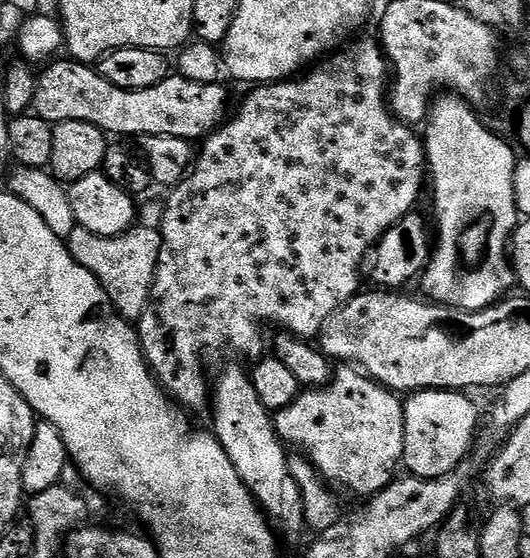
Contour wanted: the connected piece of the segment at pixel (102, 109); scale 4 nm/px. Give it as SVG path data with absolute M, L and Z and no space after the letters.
M58 57L50 65L46 72L39 74L32 111L52 124L88 121L88 125L96 125L110 137L163 135L201 141L226 115L226 91L221 82L201 83L174 73L160 81L160 85L152 85L152 89L120 89L91 64Z

